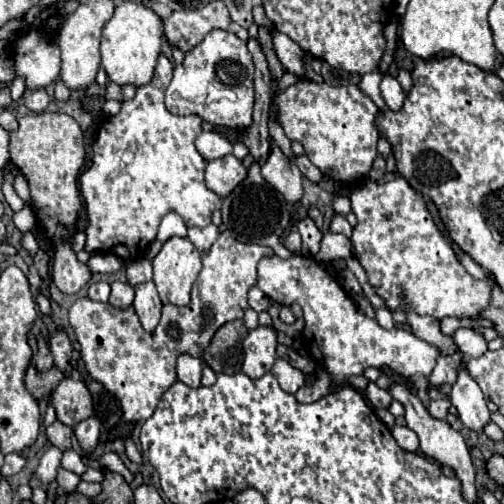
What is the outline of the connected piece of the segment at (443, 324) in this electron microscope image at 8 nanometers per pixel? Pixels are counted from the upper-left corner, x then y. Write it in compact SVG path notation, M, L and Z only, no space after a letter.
M445 317L440 321L440 328L443 334L453 336L457 328L462 327L488 327L493 328L493 324L489 320L469 320L455 317Z

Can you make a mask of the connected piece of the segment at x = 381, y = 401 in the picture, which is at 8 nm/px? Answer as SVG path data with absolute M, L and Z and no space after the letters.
M369 382L367 384L367 388L365 388L365 396L367 396L367 400L375 406L375 408L389 408L389 404L391 404L391 396L389 396L389 392L387 390L381 390L375 382Z

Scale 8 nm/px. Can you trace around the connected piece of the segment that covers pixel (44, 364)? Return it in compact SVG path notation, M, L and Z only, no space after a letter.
M37 334L35 340L37 340L37 348L39 348L39 352L35 354L35 368L39 372L47 372L53 366L53 354L51 354L51 350L49 350L43 334Z

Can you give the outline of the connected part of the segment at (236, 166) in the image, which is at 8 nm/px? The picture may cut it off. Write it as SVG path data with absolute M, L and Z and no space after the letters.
M233 154L207 162L205 182L207 188L213 190L219 198L229 196L243 180L247 178L247 170Z

